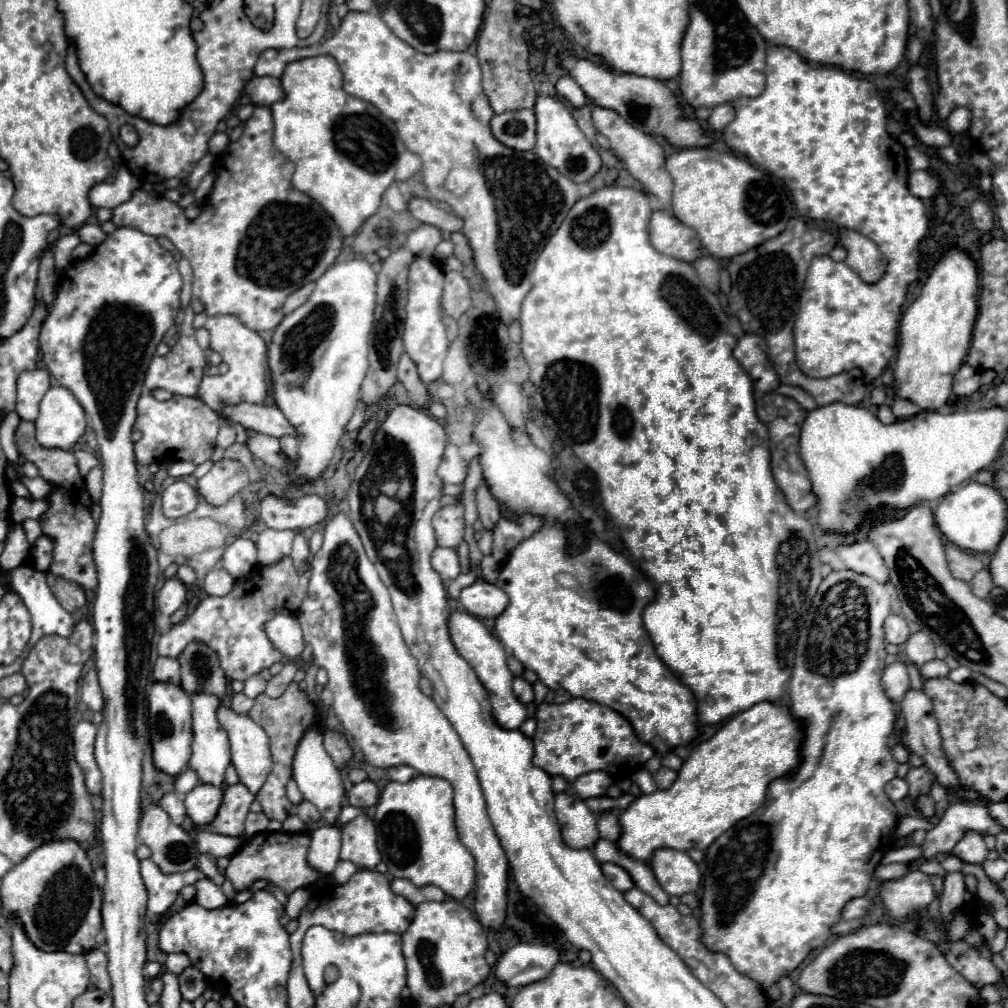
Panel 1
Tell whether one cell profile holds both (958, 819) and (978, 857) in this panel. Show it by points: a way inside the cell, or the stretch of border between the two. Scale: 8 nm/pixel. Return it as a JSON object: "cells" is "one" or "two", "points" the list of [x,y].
{"cells":"two","points":[[949,854],[956,846],[956,843],[962,839],[966,831],[977,831],[983,836]]}

